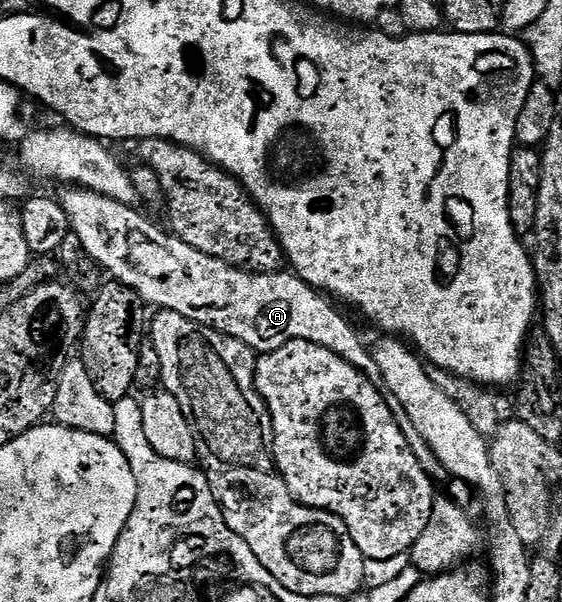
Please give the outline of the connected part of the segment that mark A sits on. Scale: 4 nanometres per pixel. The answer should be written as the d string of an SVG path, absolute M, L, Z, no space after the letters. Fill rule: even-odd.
M67 186L62 191L63 196L58 197L58 202L69 218L71 232L79 235L78 247L82 248L86 256L95 261L104 273L108 272L112 281L134 290L144 305L156 304L156 309L176 311L201 326L217 330L225 338L240 340L248 349L256 348L256 353L259 354L276 352L281 346L294 340L313 342L317 346L325 346L325 350L333 350L333 354L352 364L368 380L381 381L381 370L377 370L372 349L363 345L358 330L334 308L336 305L320 289L312 288L294 272L247 272L244 268L235 268L189 246L166 227L158 228L153 221L146 220L151 218L144 215L138 207L122 204L113 198L105 198L101 194L90 192L88 188Z

